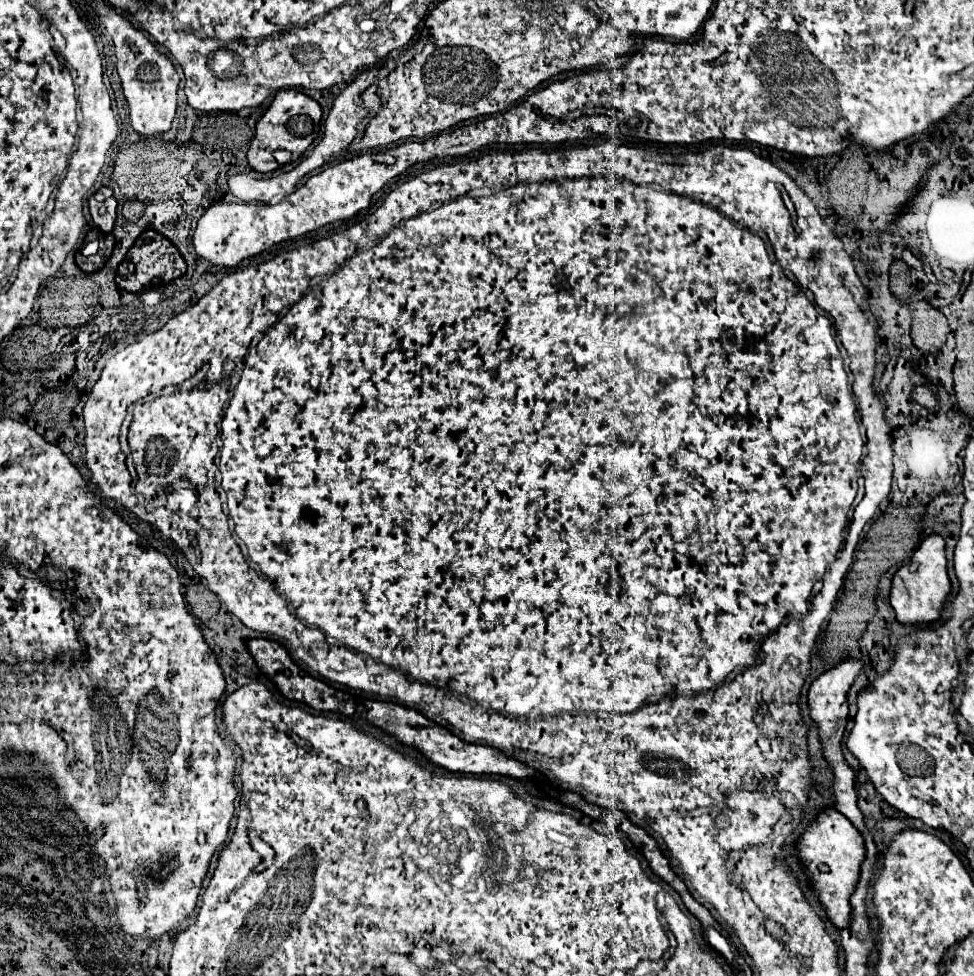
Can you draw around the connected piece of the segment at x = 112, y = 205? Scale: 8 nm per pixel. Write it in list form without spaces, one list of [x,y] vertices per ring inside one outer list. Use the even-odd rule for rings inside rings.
[[[100,187],[94,195],[88,197],[90,215],[94,219],[94,225],[102,229],[104,233],[110,233],[116,221],[116,199],[112,197],[110,187]]]

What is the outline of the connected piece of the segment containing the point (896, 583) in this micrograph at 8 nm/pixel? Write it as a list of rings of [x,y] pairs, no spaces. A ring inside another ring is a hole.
[[[932,533],[922,539],[912,559],[894,573],[890,605],[894,607],[900,623],[930,623],[940,617],[940,609],[948,593],[950,579],[946,571],[946,541],[938,533]]]

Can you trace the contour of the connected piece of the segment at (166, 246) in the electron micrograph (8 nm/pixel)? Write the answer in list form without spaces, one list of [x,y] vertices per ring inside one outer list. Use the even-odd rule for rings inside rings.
[[[150,229],[140,235],[140,239],[126,253],[124,261],[118,265],[116,285],[118,289],[124,289],[124,291],[146,291],[154,287],[158,281],[170,283],[174,281],[174,277],[182,277],[184,273],[186,273],[186,263],[178,253],[178,249],[164,235]]]

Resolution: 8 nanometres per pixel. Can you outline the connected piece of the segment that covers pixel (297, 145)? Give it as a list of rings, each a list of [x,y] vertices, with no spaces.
[[[296,89],[278,91],[272,105],[268,107],[268,111],[256,123],[254,139],[252,139],[248,153],[246,153],[248,165],[260,173],[268,173],[268,171],[278,169],[280,165],[276,163],[276,159],[272,155],[278,149],[286,149],[286,151],[294,153],[296,157],[300,157],[308,149],[308,145],[312,145],[314,135],[320,131],[320,121],[322,121],[322,109],[312,97],[308,97]]]

